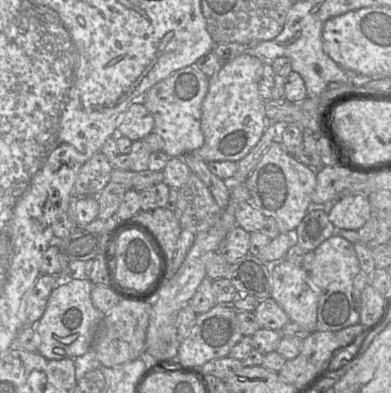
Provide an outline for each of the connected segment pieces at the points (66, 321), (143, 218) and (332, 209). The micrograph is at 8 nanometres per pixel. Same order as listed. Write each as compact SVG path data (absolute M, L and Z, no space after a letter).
M71 279L67 283L57 283L52 289L45 311L41 318L33 325L40 336L40 345L37 352L49 360L74 359L87 353L95 337L102 314L92 303L91 290L93 284L89 279Z
M157 207L152 210L140 210L132 219L153 236L168 267L168 261L171 261L174 256L182 230L175 212L164 207Z
M343 194L328 206L328 217L337 230L359 230L371 216L368 196Z

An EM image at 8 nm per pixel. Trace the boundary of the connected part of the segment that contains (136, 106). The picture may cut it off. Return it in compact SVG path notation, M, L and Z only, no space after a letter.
M136 101L129 105L117 128L118 135L131 141L142 140L154 129L154 117L145 105Z

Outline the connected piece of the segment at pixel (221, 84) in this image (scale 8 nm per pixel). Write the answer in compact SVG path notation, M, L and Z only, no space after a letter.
M243 53L233 61L223 65L221 70L210 78L208 93L202 105L201 129L203 131L204 145L191 153L195 153L204 161L234 161L242 160L260 141L266 127L264 100L259 92L265 60L261 56Z

